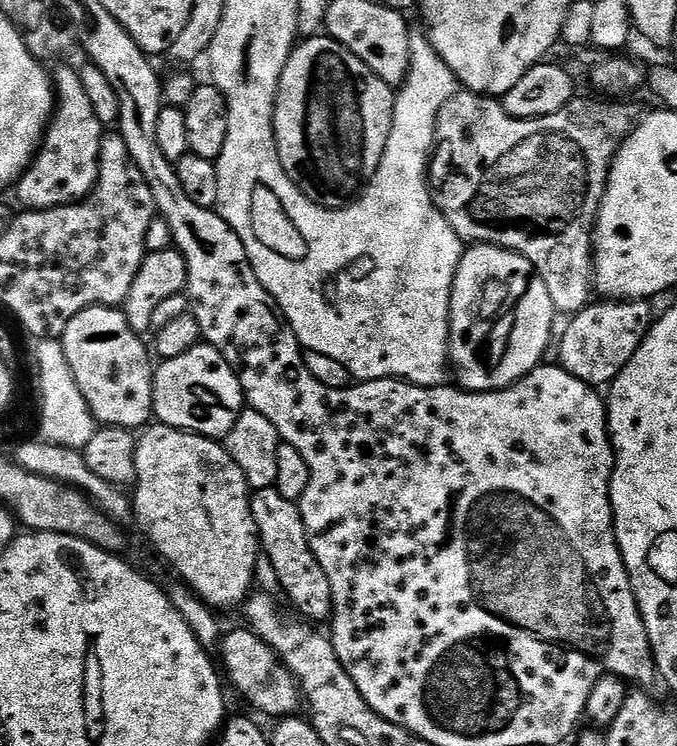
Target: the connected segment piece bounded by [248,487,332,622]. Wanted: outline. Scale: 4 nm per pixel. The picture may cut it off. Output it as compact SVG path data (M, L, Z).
M275 487L255 489L251 493L248 505L252 511L252 521L256 524L256 535L263 559L264 556L268 559L268 564L272 567L281 590L288 595L289 602L301 612L299 615L305 621L327 621L332 608L328 579L322 574L310 550L299 507L293 501L282 498L282 494L277 492Z

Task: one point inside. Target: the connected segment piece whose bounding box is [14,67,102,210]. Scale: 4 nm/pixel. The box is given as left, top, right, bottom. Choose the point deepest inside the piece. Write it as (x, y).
(63, 171)

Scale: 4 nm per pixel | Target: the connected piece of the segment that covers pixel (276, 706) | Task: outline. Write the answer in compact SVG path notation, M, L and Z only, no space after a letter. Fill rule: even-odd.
M252 631L232 632L219 641L220 660L224 663L223 675L257 708L268 716L288 718L297 707L301 707L300 691L296 687L296 680L287 668L276 658L275 652L268 644L262 642Z

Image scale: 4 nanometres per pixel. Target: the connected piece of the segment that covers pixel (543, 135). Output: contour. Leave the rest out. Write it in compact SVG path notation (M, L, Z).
M467 90L457 91L456 95L451 96L446 101L436 116L434 147L430 153L430 163L426 177L434 206L444 215L446 222L450 222L450 226L459 234L461 240L469 245L493 244L499 248L517 252L522 258L526 258L526 262L532 264L533 273L540 276L542 282L546 282L546 290L550 293L550 302L557 313L568 312L567 314L575 314L581 312L593 299L592 237L594 235L594 224L590 219L590 213L594 214L600 209L600 202L606 191L608 169L612 165L612 159L616 155L617 149L624 143L624 139L632 132L638 120L638 111L636 112L636 108L632 104L609 102L604 98L592 99L594 100L573 98L567 106L554 114L546 114L533 120L519 120L510 114L506 114L504 105L499 99L482 96Z

